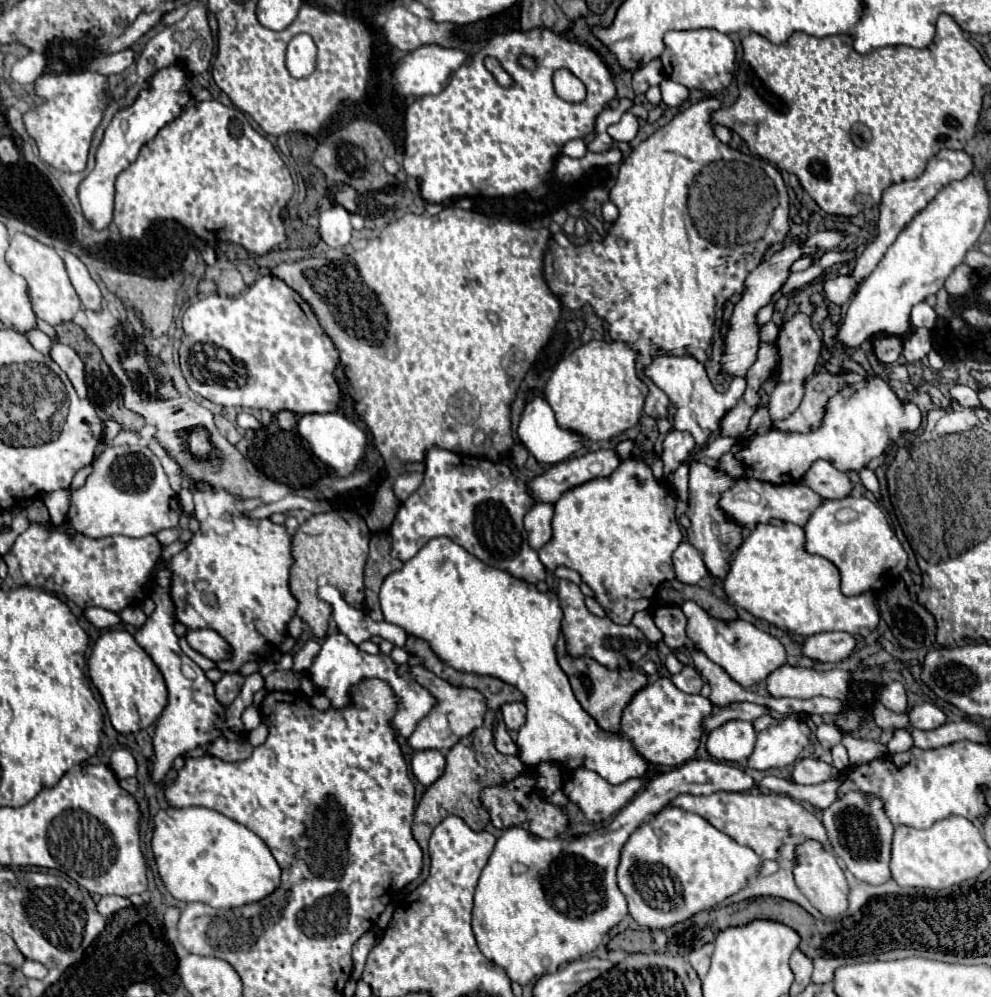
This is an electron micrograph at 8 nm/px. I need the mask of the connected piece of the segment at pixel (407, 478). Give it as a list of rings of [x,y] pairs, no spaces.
[[[403,473],[397,477],[395,481],[395,495],[399,501],[405,501],[413,491],[417,491],[417,487],[421,485],[421,479],[423,479],[423,473]]]

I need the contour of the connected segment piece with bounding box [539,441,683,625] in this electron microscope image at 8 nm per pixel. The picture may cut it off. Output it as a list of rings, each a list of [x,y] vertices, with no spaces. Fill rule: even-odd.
[[[623,441],[617,445],[617,453],[623,457],[623,463],[611,477],[593,479],[561,495],[561,499],[555,503],[553,539],[539,549],[539,557],[547,569],[555,571],[559,565],[575,569],[595,591],[595,599],[601,603],[605,613],[621,625],[627,625],[635,611],[647,609],[653,603],[657,585],[667,579],[675,579],[671,555],[683,539],[675,519],[673,491],[657,483],[649,467],[631,459],[633,447],[633,441]]]

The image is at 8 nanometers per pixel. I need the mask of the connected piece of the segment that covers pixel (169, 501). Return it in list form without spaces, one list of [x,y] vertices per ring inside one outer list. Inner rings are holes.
[[[107,447],[93,459],[91,467],[93,471],[85,485],[71,489],[67,519],[75,531],[91,539],[105,539],[111,535],[145,537],[155,535],[161,529],[179,527],[181,505],[169,487],[167,473],[149,447]]]

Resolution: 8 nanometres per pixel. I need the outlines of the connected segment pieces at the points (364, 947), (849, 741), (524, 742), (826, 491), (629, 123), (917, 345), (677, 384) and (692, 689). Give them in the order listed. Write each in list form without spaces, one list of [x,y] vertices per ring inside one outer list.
[[[373,927],[371,931],[367,931],[355,945],[353,945],[353,979],[357,981],[357,979],[361,979],[361,975],[363,975],[363,967],[365,967],[365,959],[367,959],[367,955],[369,955],[369,951],[373,949],[373,939],[375,939],[375,935],[379,933],[381,929],[377,929],[377,927]]]
[[[843,735],[841,743],[849,751],[849,761],[851,765],[859,765],[863,761],[877,759],[881,755],[887,755],[887,745],[881,745],[879,741],[869,741],[869,739],[859,739],[851,735]]]
[[[435,537],[399,571],[387,575],[379,601],[385,621],[429,641],[431,649],[453,669],[497,677],[525,695],[527,721],[517,735],[517,757],[525,767],[541,763],[585,767],[611,785],[649,773],[649,761],[623,733],[601,731],[577,703],[555,655],[563,619],[555,593],[539,593],[535,585],[481,563],[449,537]]]
[[[815,461],[803,481],[807,481],[807,487],[823,499],[845,499],[853,491],[853,483],[847,473],[835,469],[829,461]]]
[[[623,113],[621,121],[610,125],[607,133],[615,139],[615,141],[631,141],[637,135],[637,119],[631,113]]]
[[[913,329],[903,339],[903,357],[909,363],[921,361],[931,351],[931,331],[929,329]]]
[[[657,353],[653,365],[645,371],[657,387],[661,387],[669,399],[673,401],[677,413],[673,419],[673,425],[677,431],[689,431],[695,439],[695,443],[707,443],[709,437],[713,433],[719,431],[721,427],[721,419],[727,415],[727,411],[741,399],[743,391],[745,391],[745,379],[743,377],[733,377],[729,389],[725,393],[719,393],[713,389],[713,385],[707,379],[705,367],[693,359],[691,355],[683,355],[683,357],[671,357],[665,353]]]
[[[683,667],[683,671],[677,673],[677,675],[671,677],[671,679],[673,679],[675,687],[681,689],[683,693],[689,693],[689,695],[693,695],[693,693],[701,693],[703,679],[701,679],[701,675],[697,673],[695,667]]]

